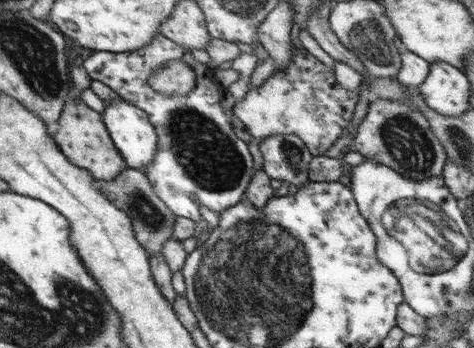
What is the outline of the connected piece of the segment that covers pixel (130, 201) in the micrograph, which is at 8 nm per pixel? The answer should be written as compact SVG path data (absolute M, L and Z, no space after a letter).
M125 167L119 177L109 181L100 180L97 186L109 197L115 207L125 211L130 217L136 238L147 249L149 258L151 259L153 255L162 255L165 243L175 239L173 229L178 216L172 213L164 200L156 194L147 172Z

